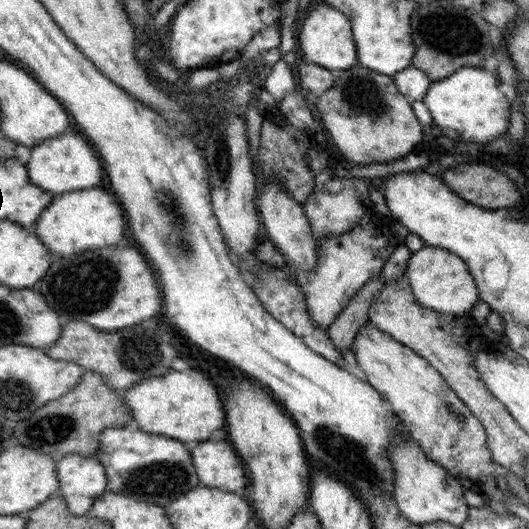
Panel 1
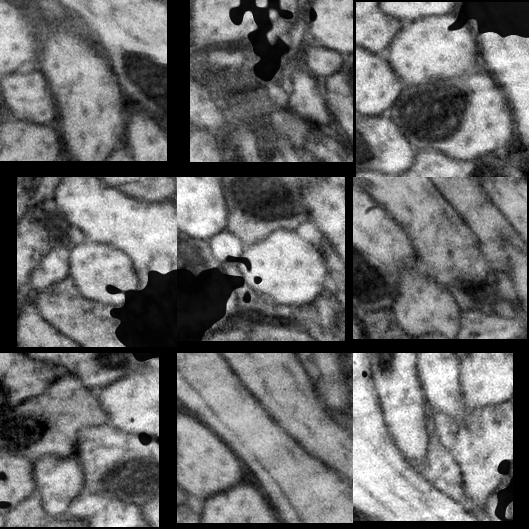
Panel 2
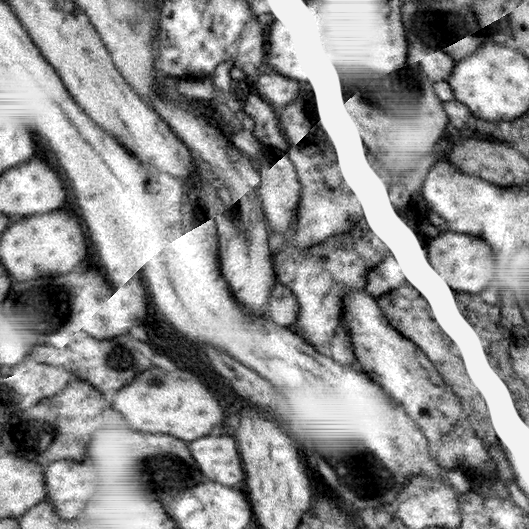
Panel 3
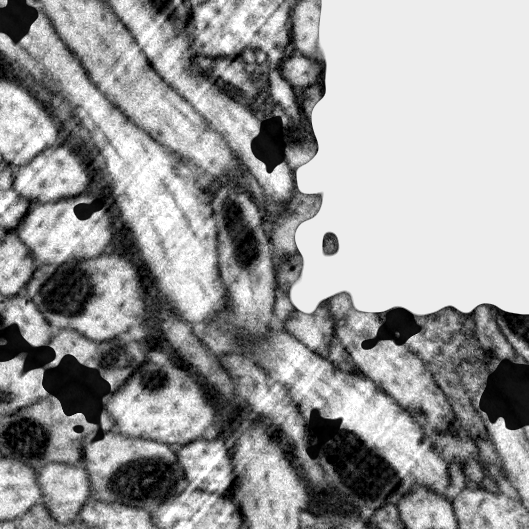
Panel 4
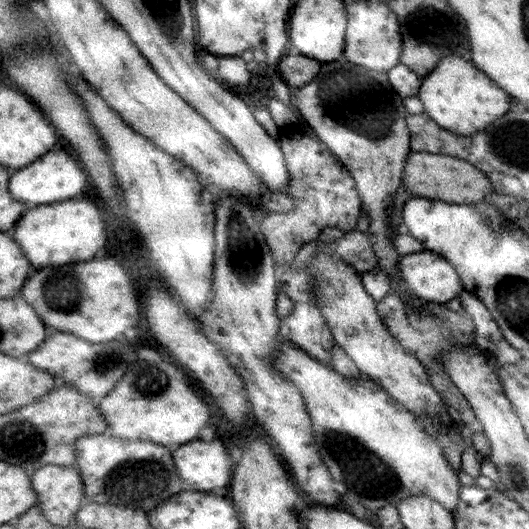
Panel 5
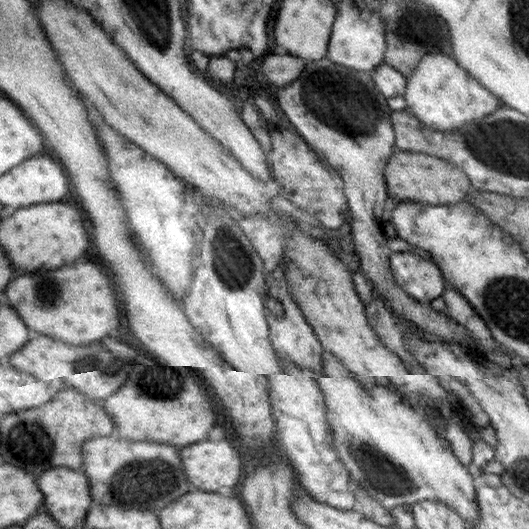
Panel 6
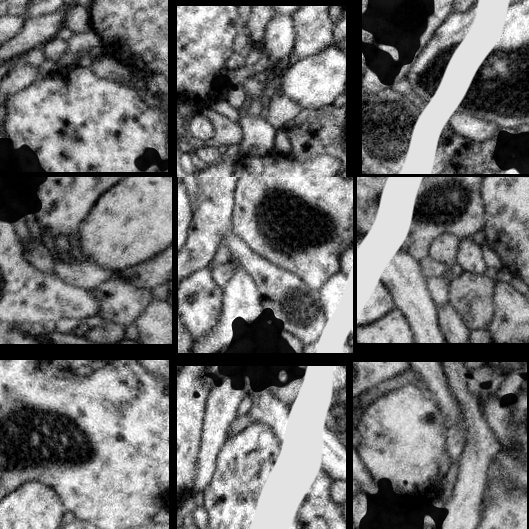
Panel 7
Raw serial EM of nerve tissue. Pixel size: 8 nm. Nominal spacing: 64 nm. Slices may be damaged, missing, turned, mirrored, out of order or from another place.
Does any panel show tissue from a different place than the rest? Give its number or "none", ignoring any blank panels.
7

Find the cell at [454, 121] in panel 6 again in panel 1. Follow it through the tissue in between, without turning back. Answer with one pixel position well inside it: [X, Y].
[469, 107]

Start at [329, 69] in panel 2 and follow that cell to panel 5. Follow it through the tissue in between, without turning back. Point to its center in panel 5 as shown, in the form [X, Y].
[298, 71]

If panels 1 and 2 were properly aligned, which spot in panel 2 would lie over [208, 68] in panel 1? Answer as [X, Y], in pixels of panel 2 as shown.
[221, 53]

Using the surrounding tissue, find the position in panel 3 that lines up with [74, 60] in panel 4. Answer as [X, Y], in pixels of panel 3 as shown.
[50, 75]

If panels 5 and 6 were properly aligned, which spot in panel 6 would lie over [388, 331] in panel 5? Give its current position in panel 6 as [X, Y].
[375, 331]

